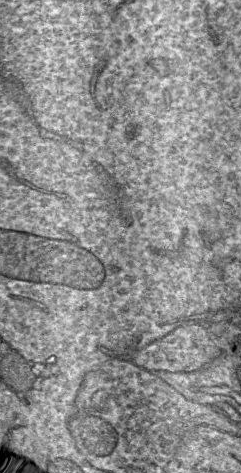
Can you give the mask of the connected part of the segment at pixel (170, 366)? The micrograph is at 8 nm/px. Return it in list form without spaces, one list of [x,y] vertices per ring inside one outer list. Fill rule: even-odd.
[[[187,322],[143,348],[131,351],[124,359],[147,371],[192,372],[203,368],[220,354],[204,324]]]

